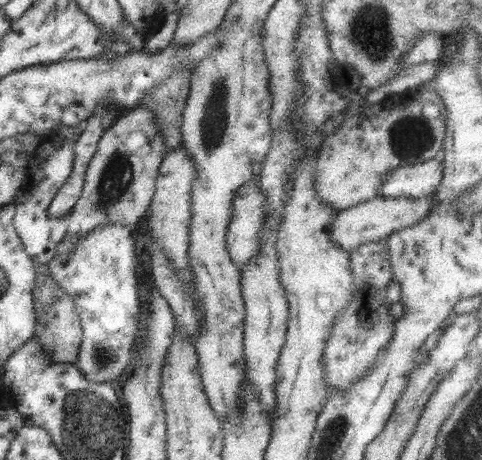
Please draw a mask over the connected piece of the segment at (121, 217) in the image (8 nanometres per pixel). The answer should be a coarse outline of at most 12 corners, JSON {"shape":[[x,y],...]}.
{"shape":[[157,112],[102,134],[54,257],[148,214],[166,154]]}

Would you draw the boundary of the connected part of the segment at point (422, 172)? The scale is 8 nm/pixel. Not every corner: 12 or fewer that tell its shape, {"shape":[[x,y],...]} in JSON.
{"shape":[[440,157],[396,168],[379,197],[417,200],[437,192]]}

